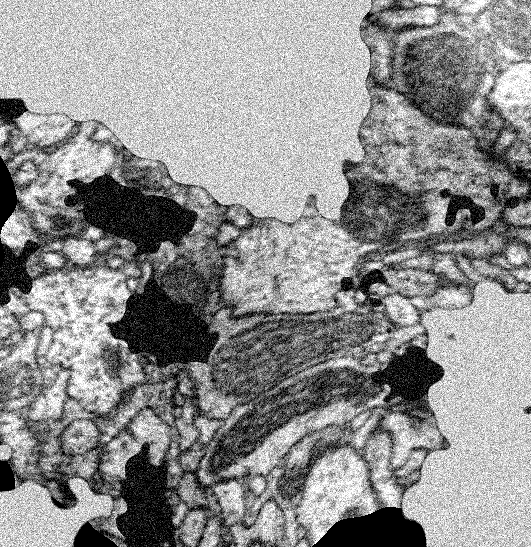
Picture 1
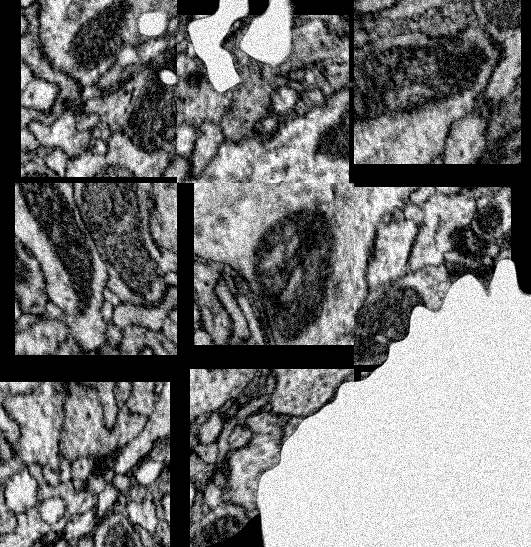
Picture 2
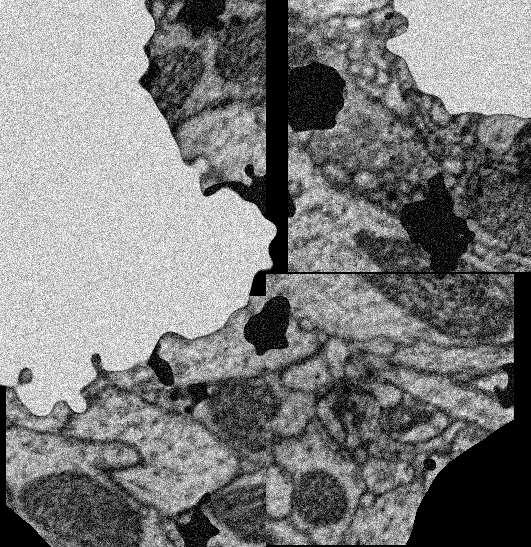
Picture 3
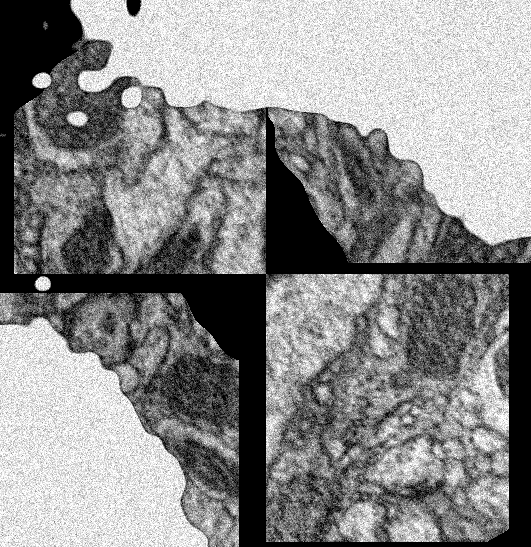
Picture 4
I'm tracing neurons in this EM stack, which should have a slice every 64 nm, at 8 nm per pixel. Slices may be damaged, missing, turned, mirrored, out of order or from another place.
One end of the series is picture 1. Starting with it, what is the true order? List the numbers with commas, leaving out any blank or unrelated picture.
1, 2, 3, 4

